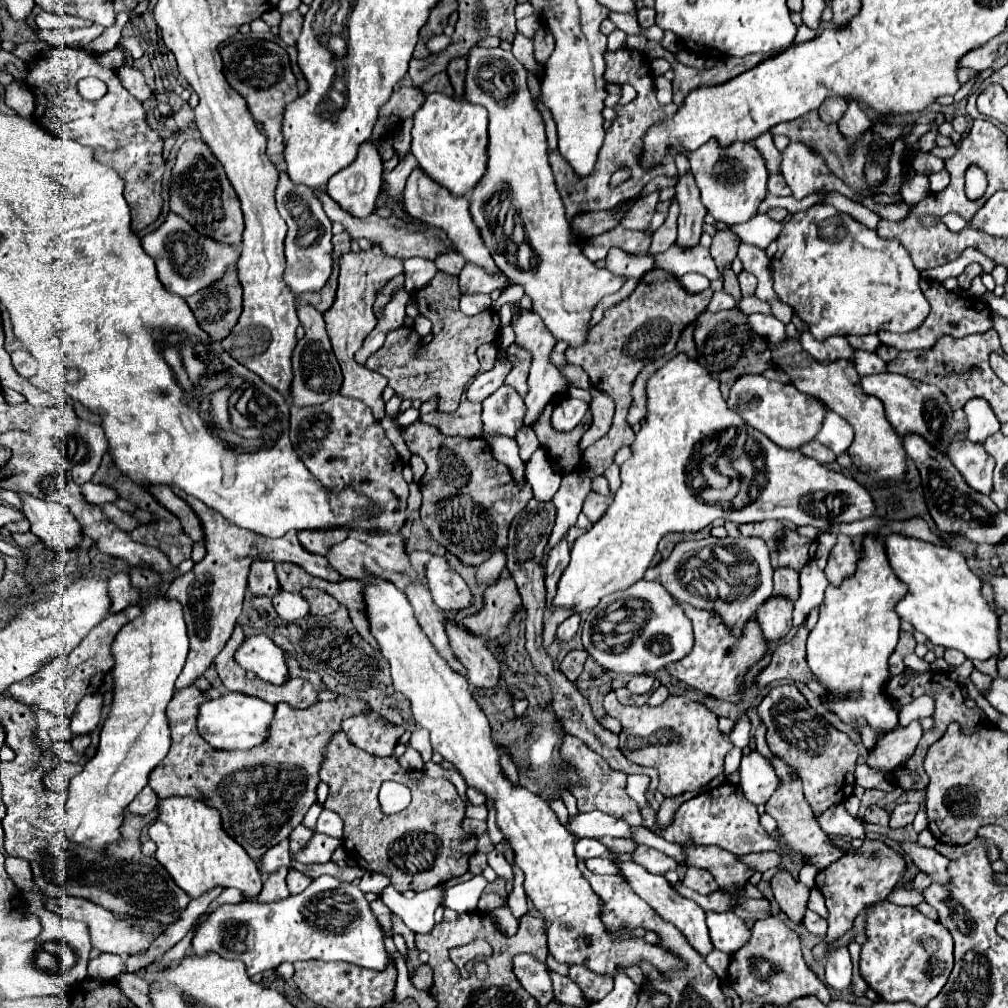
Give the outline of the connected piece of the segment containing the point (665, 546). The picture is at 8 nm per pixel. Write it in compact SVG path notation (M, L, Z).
M670 533L670 535L666 535L666 537L660 541L660 545L658 545L658 551L660 551L662 559L668 559L670 553L672 553L672 549L674 549L676 543L680 543L680 541L686 541L686 533Z

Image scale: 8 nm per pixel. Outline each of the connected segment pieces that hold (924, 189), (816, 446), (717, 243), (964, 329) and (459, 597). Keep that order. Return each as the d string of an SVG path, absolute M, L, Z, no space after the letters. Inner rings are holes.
M914 175L912 179L904 181L902 183L902 189L900 189L902 197L906 203L910 205L916 205L920 203L924 197L928 197L930 193L930 185L928 185L928 177L926 175Z
M810 441L810 443L802 445L802 447L800 447L800 453L806 455L806 457L816 459L816 461L822 463L822 465L836 461L836 455L834 455L830 449L826 449L826 445L822 445L822 443L818 443L818 441Z
M718 229L716 235L712 237L712 259L716 261L716 267L718 267L720 275L736 259L740 243L742 243L742 239L736 233L732 233L732 231Z
M922 279L920 287L928 299L928 303L932 305L930 317L922 323L920 329L912 331L912 333L888 333L888 331L880 331L878 337L884 345L894 347L898 351L910 351L910 349L932 349L938 343L938 337L944 335L952 335L952 337L966 337L966 335L974 335L974 333L986 333L988 329L992 329L992 311L990 307L974 297L964 297L960 293L954 291L946 291L946 287L940 281L930 281L930 279ZM952 321L956 321L958 325L952 325Z
M434 555L432 561L428 563L426 569L426 579L428 587L432 593L434 603L438 609L448 615L448 613L458 613L466 607L472 605L472 593L466 581L448 565L446 559Z

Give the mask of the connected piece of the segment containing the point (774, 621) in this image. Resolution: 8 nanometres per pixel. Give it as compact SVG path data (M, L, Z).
M768 597L766 603L760 605L756 619L764 631L764 635L770 641L778 641L792 629L792 601L786 601L786 597Z

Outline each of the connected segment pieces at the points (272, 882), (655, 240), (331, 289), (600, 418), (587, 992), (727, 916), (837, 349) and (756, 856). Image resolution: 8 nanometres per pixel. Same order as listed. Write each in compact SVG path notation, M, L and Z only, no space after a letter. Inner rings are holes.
M280 867L276 873L270 873L270 877L264 883L262 893L258 895L258 901L280 901L280 899L286 899L290 895L290 891L286 887L286 873L288 873L288 867Z
M674 201L668 211L666 223L652 233L652 245L648 249L648 255L664 253L676 241L676 217L678 217L678 203Z
M334 265L332 275L330 275L330 279L328 279L328 283L324 285L324 289L322 289L322 291L300 295L300 297L296 297L296 301L308 301L310 305L314 305L318 311L322 311L322 313L324 313L324 311L326 311L326 309L330 309L330 305L334 303L336 283L338 283L338 267Z
M590 389L592 401L590 401L590 411L592 411L592 425L590 429L584 433L582 441L580 441L580 449L586 449L590 443L596 443L600 437L604 437L612 425L612 417L614 417L614 401L610 395L598 391L598 389Z
M572 965L570 967L570 979L582 989L586 1001L600 1001L614 987L612 977L598 975L598 973L594 973L594 971L590 971L582 965Z
M706 913L710 939L716 949L724 953L736 953L740 945L750 941L750 927L736 913Z
M810 331L800 335L800 343L804 347L804 351L808 351L816 361L822 361L824 365L836 359L854 359L854 349L848 345L848 341L844 337L830 337L824 343L816 341Z
M750 853L750 855L740 857L740 859L742 861L750 861L750 865L754 863L754 867L760 869L762 873L780 865L780 857L776 853Z

